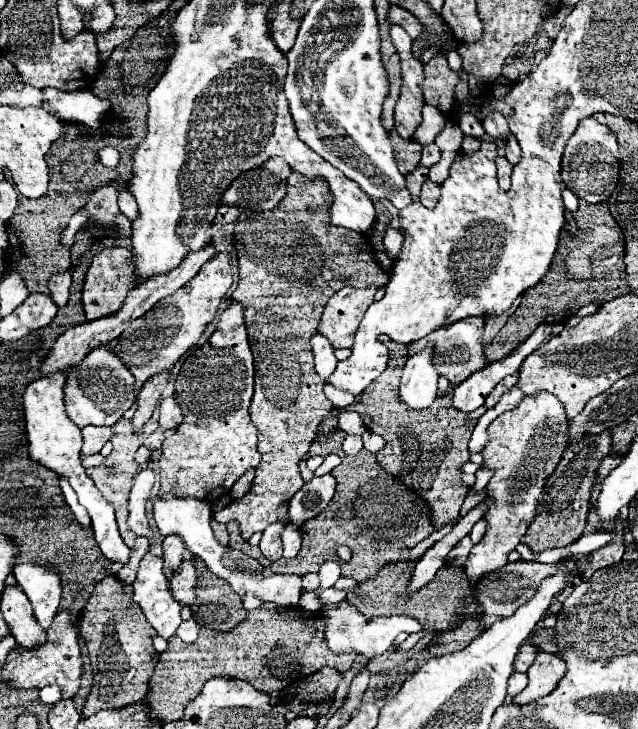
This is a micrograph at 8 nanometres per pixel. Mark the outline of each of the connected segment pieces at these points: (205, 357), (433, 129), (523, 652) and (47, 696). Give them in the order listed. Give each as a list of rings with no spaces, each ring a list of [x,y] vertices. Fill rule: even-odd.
[[[230,304],[218,320],[218,326],[214,334],[208,338],[208,342],[194,350],[192,356],[188,356],[182,362],[182,368],[176,378],[176,400],[180,404],[180,410],[184,414],[182,424],[176,428],[172,436],[168,436],[162,444],[160,454],[160,494],[168,494],[174,490],[180,498],[194,496],[198,500],[214,502],[216,498],[230,492],[230,486],[248,470],[256,468],[260,462],[260,454],[256,450],[256,426],[250,420],[248,408],[254,394],[254,358],[250,352],[248,336],[244,330],[244,318],[242,318],[244,306]]]
[[[426,104],[422,108],[422,122],[420,122],[418,130],[412,134],[412,140],[422,146],[428,146],[444,130],[444,124],[446,124],[446,118],[434,106]]]
[[[522,644],[518,648],[518,654],[516,654],[516,660],[514,660],[514,672],[526,672],[528,666],[534,662],[536,658],[536,648],[532,644]]]
[[[46,686],[46,688],[42,688],[38,692],[38,700],[40,702],[46,702],[46,704],[54,704],[60,698],[62,698],[62,694],[60,694],[60,688],[58,686]]]

